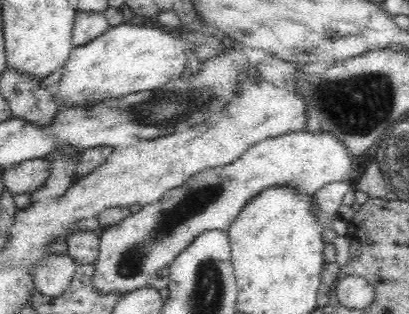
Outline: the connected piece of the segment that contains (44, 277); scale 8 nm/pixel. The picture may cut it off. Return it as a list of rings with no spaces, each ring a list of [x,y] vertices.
[[[68,254],[48,255],[35,268],[35,290],[50,297],[61,296],[71,286],[78,266]]]

